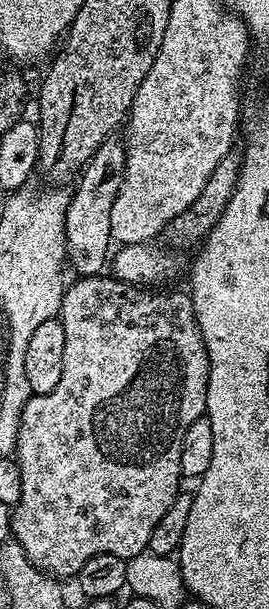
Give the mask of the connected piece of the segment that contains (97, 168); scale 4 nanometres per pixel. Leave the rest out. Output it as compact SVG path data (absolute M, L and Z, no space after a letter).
M108 138L102 142L100 149L96 149L77 176L78 188L72 191L70 203L66 206L66 258L72 271L74 267L73 274L78 277L99 274L105 268L102 266L108 263L108 212L124 166L124 151L116 140Z

